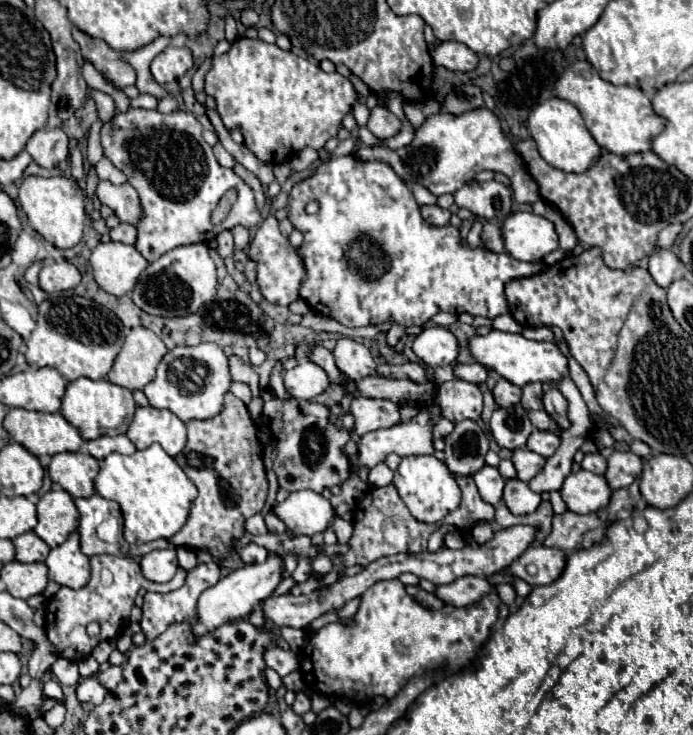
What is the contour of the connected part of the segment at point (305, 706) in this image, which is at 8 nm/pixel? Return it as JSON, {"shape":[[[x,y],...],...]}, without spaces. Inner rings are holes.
{"shape":[[[299,691],[299,693],[297,693],[297,699],[295,699],[295,703],[291,705],[291,709],[293,709],[297,715],[305,715],[307,711],[311,711],[311,701],[309,701],[307,691]]]}

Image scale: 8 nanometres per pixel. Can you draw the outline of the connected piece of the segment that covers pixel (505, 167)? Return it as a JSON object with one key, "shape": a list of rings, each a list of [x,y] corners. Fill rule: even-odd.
{"shape":[[[479,107],[473,111],[465,111],[461,115],[451,113],[437,113],[425,119],[425,123],[417,129],[415,139],[409,147],[391,151],[383,145],[377,147],[359,147],[355,155],[363,161],[383,161],[393,167],[393,171],[407,183],[421,183],[427,187],[433,195],[443,193],[455,193],[459,187],[469,183],[479,171],[491,169],[501,171],[511,179],[511,187],[515,193],[517,203],[535,203],[539,199],[539,187],[523,167],[521,177],[521,165],[523,159],[515,151],[509,133],[501,129],[501,117],[487,109]]]}

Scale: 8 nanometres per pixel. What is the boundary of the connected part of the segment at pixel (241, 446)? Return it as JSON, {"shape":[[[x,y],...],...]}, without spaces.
{"shape":[[[233,393],[225,395],[225,409],[207,421],[189,421],[187,423],[187,445],[181,455],[175,457],[177,465],[185,471],[185,475],[195,483],[199,489],[197,499],[191,505],[191,513],[187,523],[179,533],[175,533],[169,543],[175,547],[187,547],[191,551],[207,551],[215,559],[231,557],[231,545],[235,539],[241,539],[245,533],[245,521],[259,513],[267,499],[267,477],[265,477],[265,465],[263,465],[263,445],[257,437],[257,427],[241,399],[237,399]]]}

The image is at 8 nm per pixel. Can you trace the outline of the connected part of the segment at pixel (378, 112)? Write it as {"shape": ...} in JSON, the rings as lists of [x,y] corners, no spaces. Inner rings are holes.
{"shape":[[[377,105],[375,109],[371,109],[371,115],[369,115],[369,121],[367,121],[367,129],[379,139],[389,139],[393,137],[395,133],[401,131],[401,121],[387,109],[387,107],[381,107]]]}

